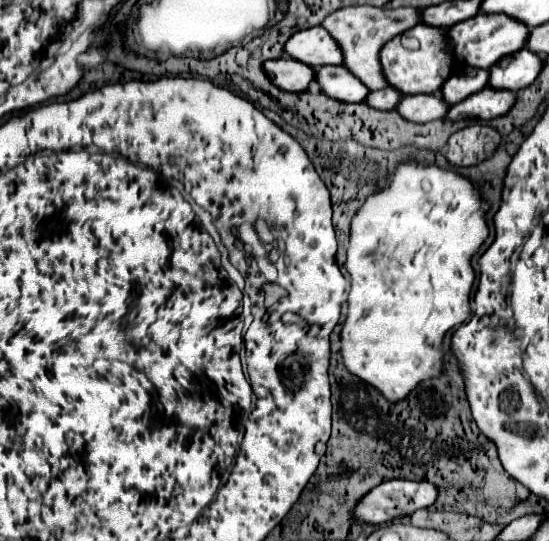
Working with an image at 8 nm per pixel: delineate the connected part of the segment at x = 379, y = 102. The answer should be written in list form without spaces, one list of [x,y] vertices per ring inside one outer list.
[[[386,87],[386,89],[380,89],[380,91],[370,91],[368,97],[366,97],[366,103],[372,107],[372,109],[394,109],[396,103],[400,103],[402,95],[400,91],[396,91],[394,87]]]

